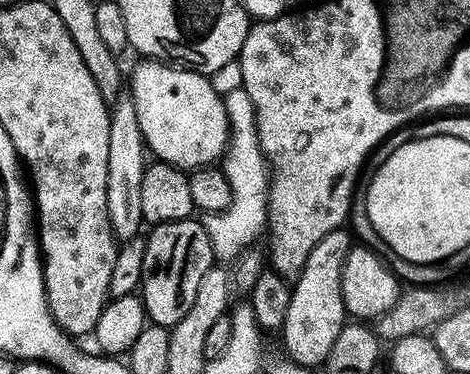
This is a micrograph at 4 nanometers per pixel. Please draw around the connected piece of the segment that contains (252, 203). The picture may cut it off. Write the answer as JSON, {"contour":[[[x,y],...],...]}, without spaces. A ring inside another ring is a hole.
{"contour":[[[237,60],[224,64],[210,78],[212,86],[223,96],[228,117],[228,148],[222,159],[222,169],[229,181],[232,202],[224,210],[205,213],[202,221],[212,241],[212,252],[217,259],[235,260],[253,245],[252,242],[268,225],[268,184],[270,171],[256,131],[256,113],[250,96],[242,88],[241,64]]]}

